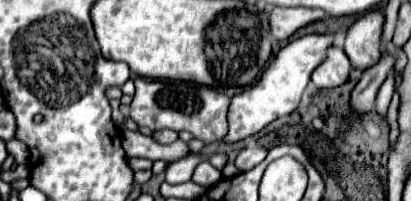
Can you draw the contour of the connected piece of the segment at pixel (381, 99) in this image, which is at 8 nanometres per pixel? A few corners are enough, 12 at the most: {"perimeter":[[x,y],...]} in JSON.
{"perimeter":[[394,77],[382,83],[376,99],[376,113],[386,115],[394,95]]}

